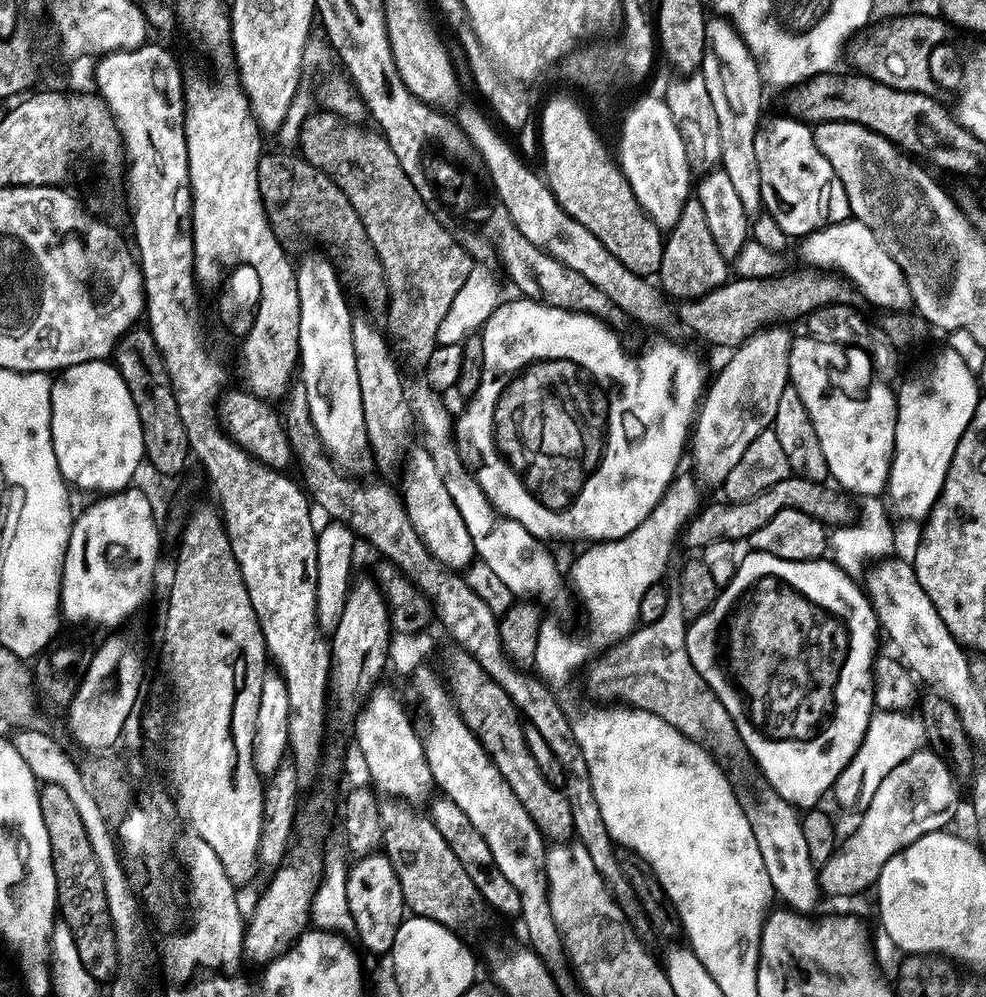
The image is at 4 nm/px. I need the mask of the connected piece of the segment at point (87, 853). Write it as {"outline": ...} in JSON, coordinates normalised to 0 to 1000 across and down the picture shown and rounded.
{"outline":[[[46,785],[41,790],[43,824],[47,824],[47,837],[51,841],[51,853],[57,882],[59,919],[69,928],[79,953],[83,969],[96,983],[113,984],[118,972],[117,935],[114,932],[112,913],[109,912],[106,890],[91,842],[67,793],[57,786]]]}

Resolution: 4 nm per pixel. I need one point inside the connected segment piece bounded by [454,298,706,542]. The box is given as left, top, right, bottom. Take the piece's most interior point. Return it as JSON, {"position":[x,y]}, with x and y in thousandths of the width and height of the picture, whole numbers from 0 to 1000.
{"position":[663,396]}

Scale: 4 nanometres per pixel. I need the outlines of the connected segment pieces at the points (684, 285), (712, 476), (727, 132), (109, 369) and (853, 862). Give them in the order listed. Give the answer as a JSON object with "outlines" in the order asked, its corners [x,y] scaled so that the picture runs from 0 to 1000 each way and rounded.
{"outlines":[[[[706,199],[694,205],[692,215],[685,229],[676,234],[671,255],[671,267],[667,274],[667,285],[678,297],[687,297],[687,302],[707,301],[709,297],[720,295],[740,280],[740,265],[729,253],[720,235],[719,224],[713,209]]],[[[780,327],[764,335],[757,344],[741,354],[742,362],[738,365],[738,374],[728,378],[723,385],[721,382],[720,389],[727,393],[727,397],[723,399],[719,409],[709,410],[708,427],[710,423],[710,430],[707,433],[705,430],[704,444],[700,449],[700,457],[702,453],[702,461],[706,464],[705,476],[711,482],[714,480],[726,487],[733,486],[736,475],[744,471],[744,463],[748,463],[748,459],[757,455],[757,447],[761,447],[761,443],[765,443],[769,435],[776,433],[777,426],[785,420],[785,414],[789,411],[789,398],[793,396],[793,391],[801,388],[801,366],[805,361],[805,337],[802,337],[795,329],[798,328]]],[[[746,31],[740,38],[723,38],[717,43],[710,75],[716,82],[732,139],[731,168],[740,178],[760,220],[768,220],[774,212],[772,176],[765,144],[775,114],[775,83],[770,64]]],[[[90,359],[88,361],[78,361],[75,367],[64,370],[60,374],[59,380],[54,384],[52,389],[52,443],[55,447],[56,459],[59,462],[60,473],[63,475],[66,484],[83,491],[95,491],[97,495],[125,492],[133,486],[137,470],[144,460],[147,460],[147,440],[144,439],[143,420],[140,419],[136,399],[133,398],[132,391],[128,387],[124,375],[118,370],[117,364],[111,363],[110,361]]],[[[934,752],[923,756],[915,764],[911,764],[911,768],[907,768],[907,772],[903,772],[903,776],[899,776],[899,780],[895,780],[895,784],[890,784],[890,788],[884,791],[884,799],[878,804],[878,810],[880,810],[880,815],[872,822],[872,827],[869,828],[868,835],[864,835],[856,843],[856,848],[854,846],[847,852],[847,855],[843,860],[836,866],[831,868],[830,880],[831,880],[831,894],[835,896],[838,900],[840,899],[868,899],[871,897],[875,891],[883,892],[887,888],[889,880],[892,879],[892,874],[895,869],[900,865],[907,857],[917,854],[919,849],[923,849],[931,841],[935,841],[939,837],[944,835],[951,835],[962,829],[961,826],[970,818],[970,805],[974,802],[974,794],[970,791],[970,785],[972,785],[971,779],[968,777],[965,770],[951,755],[947,752]]]]}

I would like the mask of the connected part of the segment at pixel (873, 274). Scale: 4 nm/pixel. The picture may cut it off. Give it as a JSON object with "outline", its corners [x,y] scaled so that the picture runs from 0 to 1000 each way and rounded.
{"outline":[[[861,219],[854,224],[842,225],[824,233],[812,242],[814,259],[820,268],[833,272],[843,272],[863,282],[869,293],[898,312],[920,312],[926,308],[922,285],[916,271],[903,258],[889,237],[873,221]]]}

